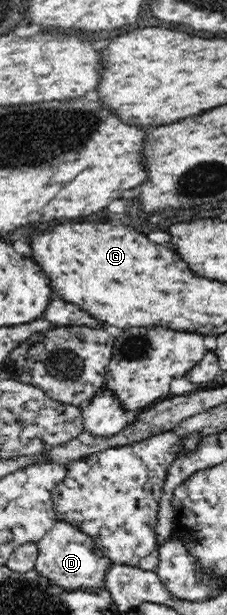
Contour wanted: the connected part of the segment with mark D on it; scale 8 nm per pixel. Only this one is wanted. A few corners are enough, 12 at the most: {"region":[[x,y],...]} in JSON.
{"region":[[57,521],[39,540],[37,571],[64,588],[102,586],[112,560]]}

